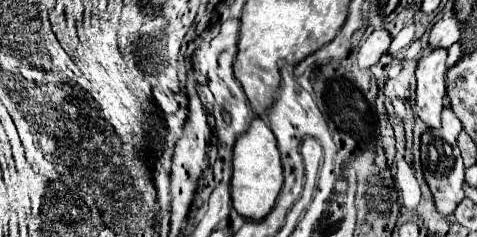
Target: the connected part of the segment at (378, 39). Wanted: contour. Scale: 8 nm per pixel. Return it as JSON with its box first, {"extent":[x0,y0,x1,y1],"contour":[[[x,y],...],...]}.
{"extent":[358,28,390,68],"contour":[[[384,28],[374,30],[374,32],[364,40],[364,44],[362,44],[360,50],[358,50],[358,66],[360,66],[360,68],[370,68],[370,66],[374,66],[374,64],[380,60],[380,56],[388,50],[388,46],[390,46],[390,32],[384,30]]]}

